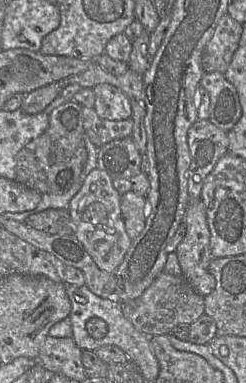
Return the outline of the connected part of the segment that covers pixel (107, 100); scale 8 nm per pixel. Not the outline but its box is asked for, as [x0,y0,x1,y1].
[92,83,132,121]

